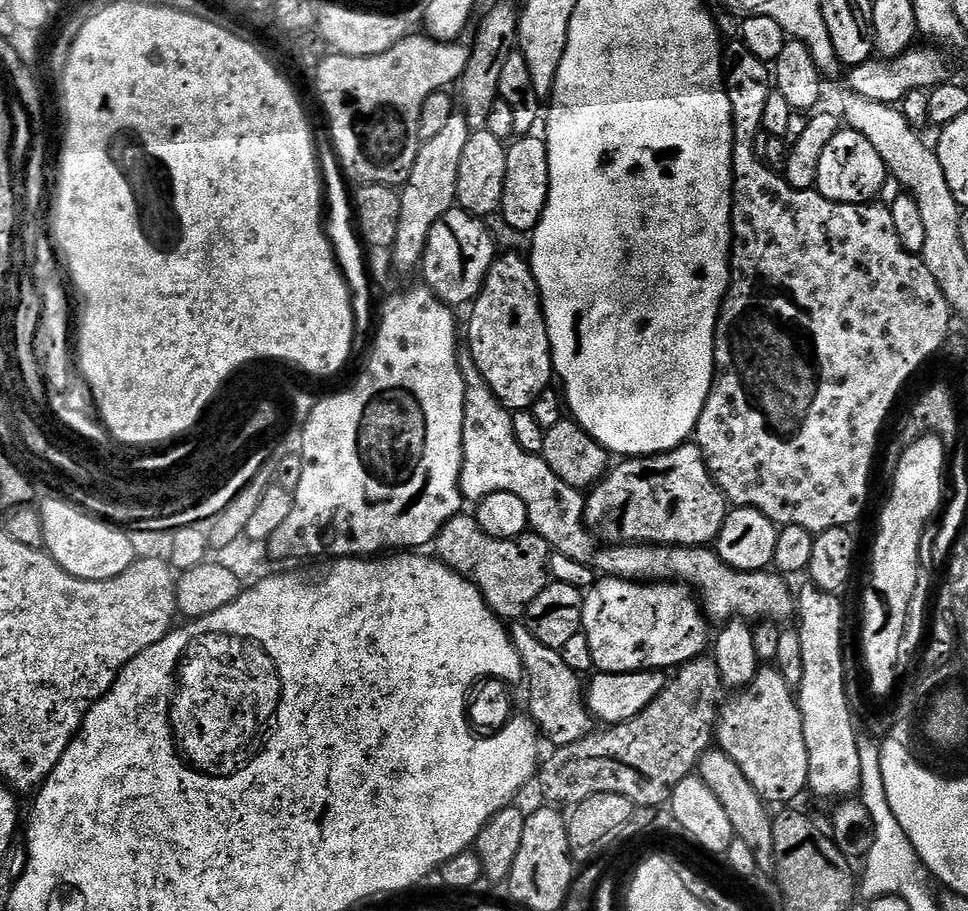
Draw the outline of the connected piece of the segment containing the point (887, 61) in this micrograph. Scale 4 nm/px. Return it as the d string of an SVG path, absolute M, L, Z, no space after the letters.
M913 46L907 48L900 56L893 56L891 58L873 58L862 62L861 64L849 67L848 72L848 89L847 91L854 96L861 96L862 98L870 98L879 104L891 104L893 106L899 105L904 97L909 92L917 90L931 90L938 84L945 83L949 79L948 76L948 60L943 56L941 49L936 46L928 46L932 48L919 48Z

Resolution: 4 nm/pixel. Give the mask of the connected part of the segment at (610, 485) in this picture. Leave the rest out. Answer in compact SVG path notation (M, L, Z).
M694 442L679 444L669 452L656 456L624 458L620 465L609 467L604 479L592 485L584 502L584 524L593 538L601 545L614 544L663 544L694 548L708 546L715 541L728 517L730 505L724 499L724 491L708 473L708 467L700 448Z

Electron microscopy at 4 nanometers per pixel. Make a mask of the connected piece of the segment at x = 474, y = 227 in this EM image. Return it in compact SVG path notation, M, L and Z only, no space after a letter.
M457 206L442 214L438 222L434 222L426 238L422 261L423 283L446 305L471 305L484 287L486 274L498 255L496 244L484 224L487 223L481 217L471 216L469 212Z

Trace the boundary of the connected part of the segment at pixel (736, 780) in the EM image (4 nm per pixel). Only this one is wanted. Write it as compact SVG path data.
M711 748L701 756L697 773L724 807L735 837L748 845L758 866L772 867L774 846L771 815L766 812L768 808L765 801L750 782L746 782L746 776L738 769L738 764L719 748Z

